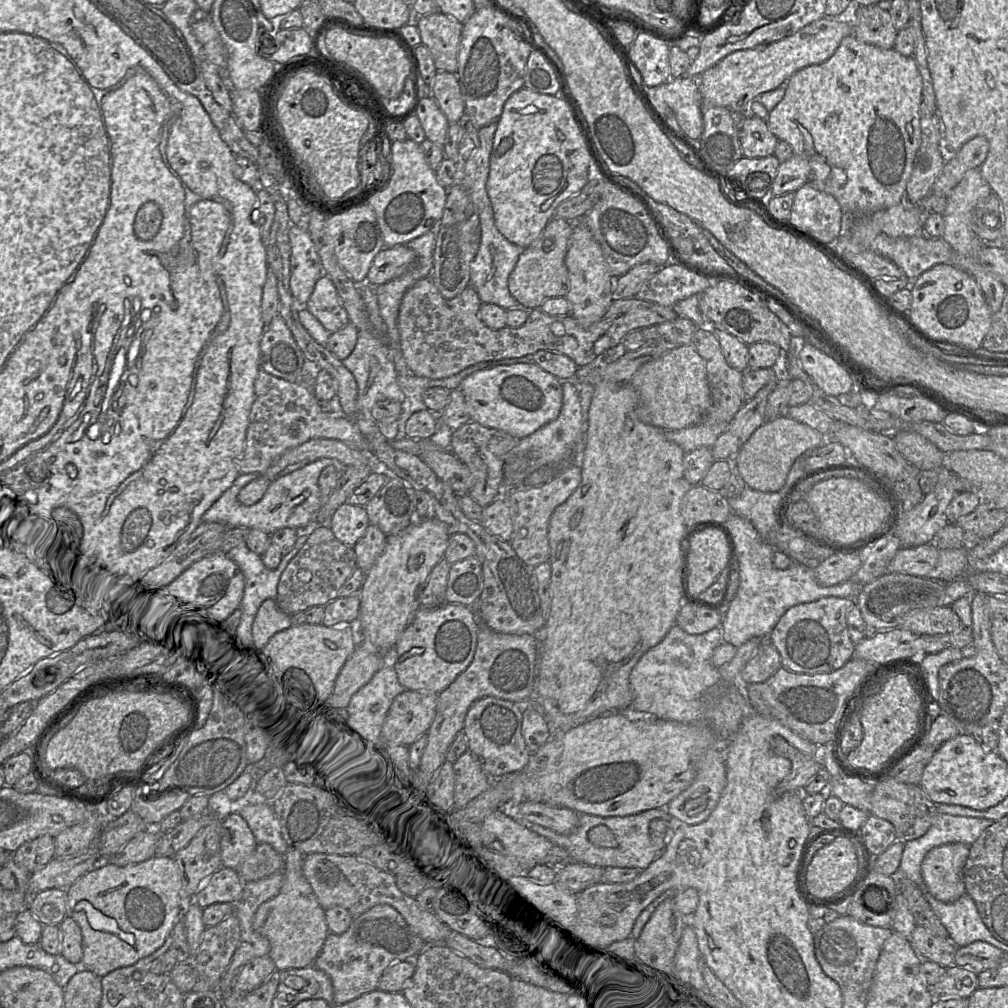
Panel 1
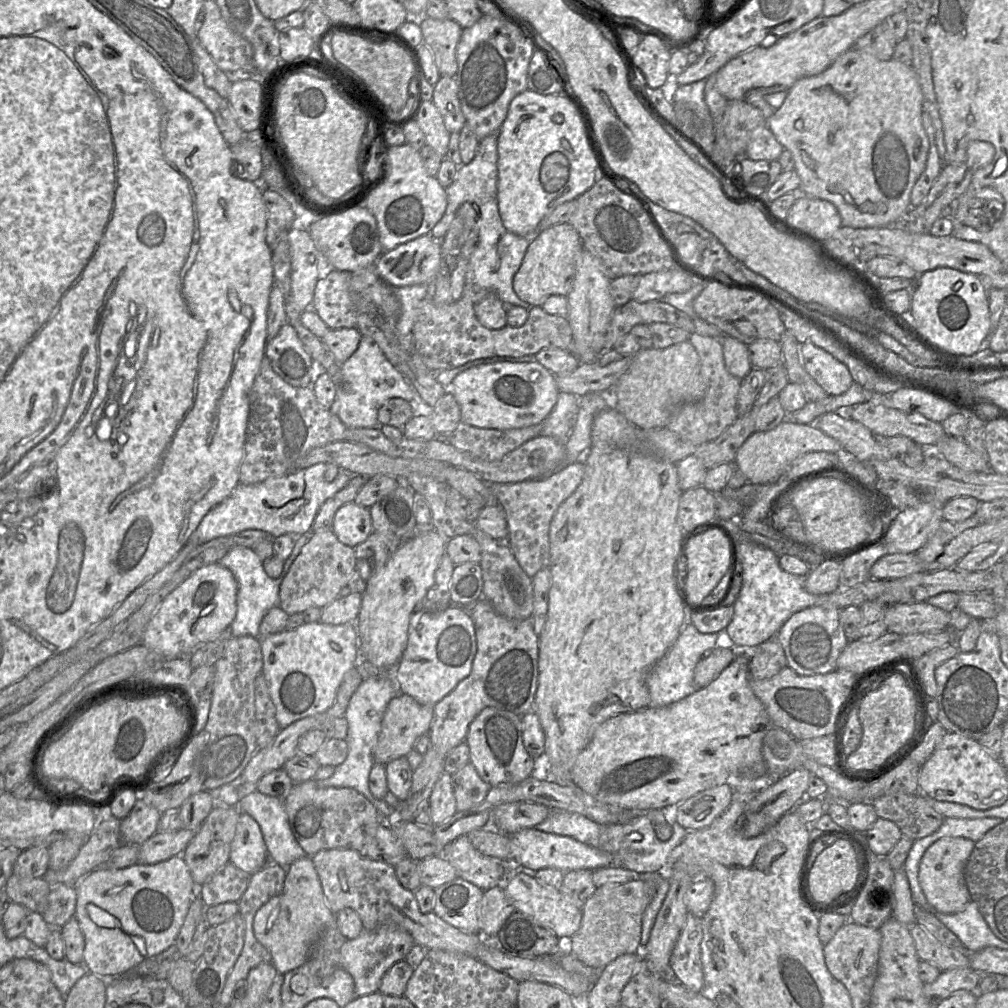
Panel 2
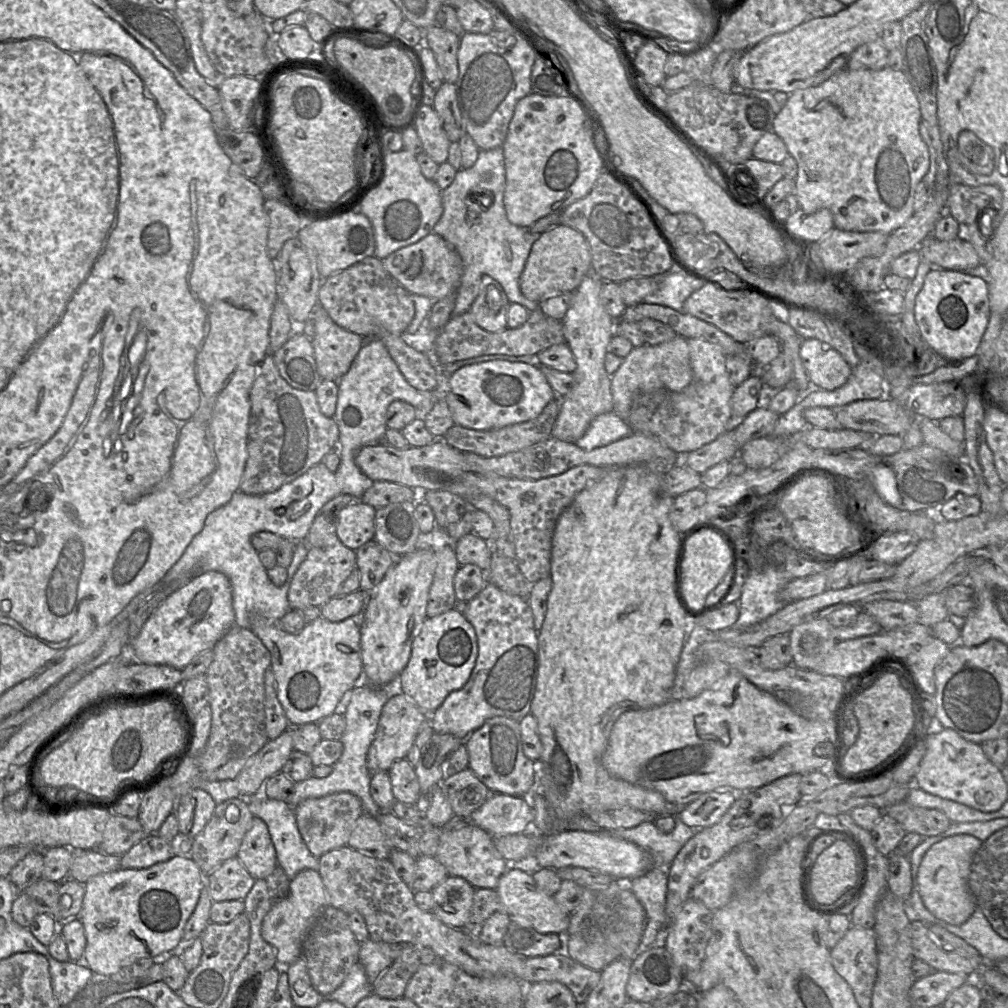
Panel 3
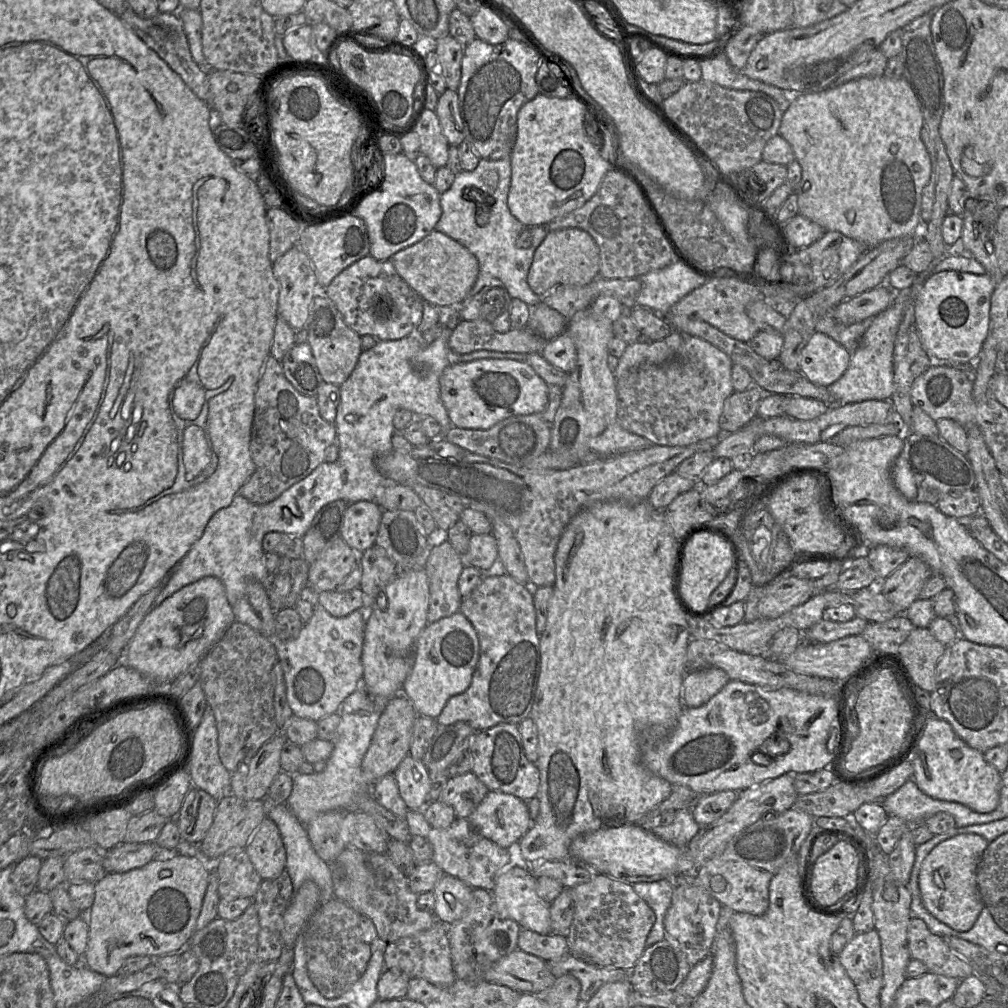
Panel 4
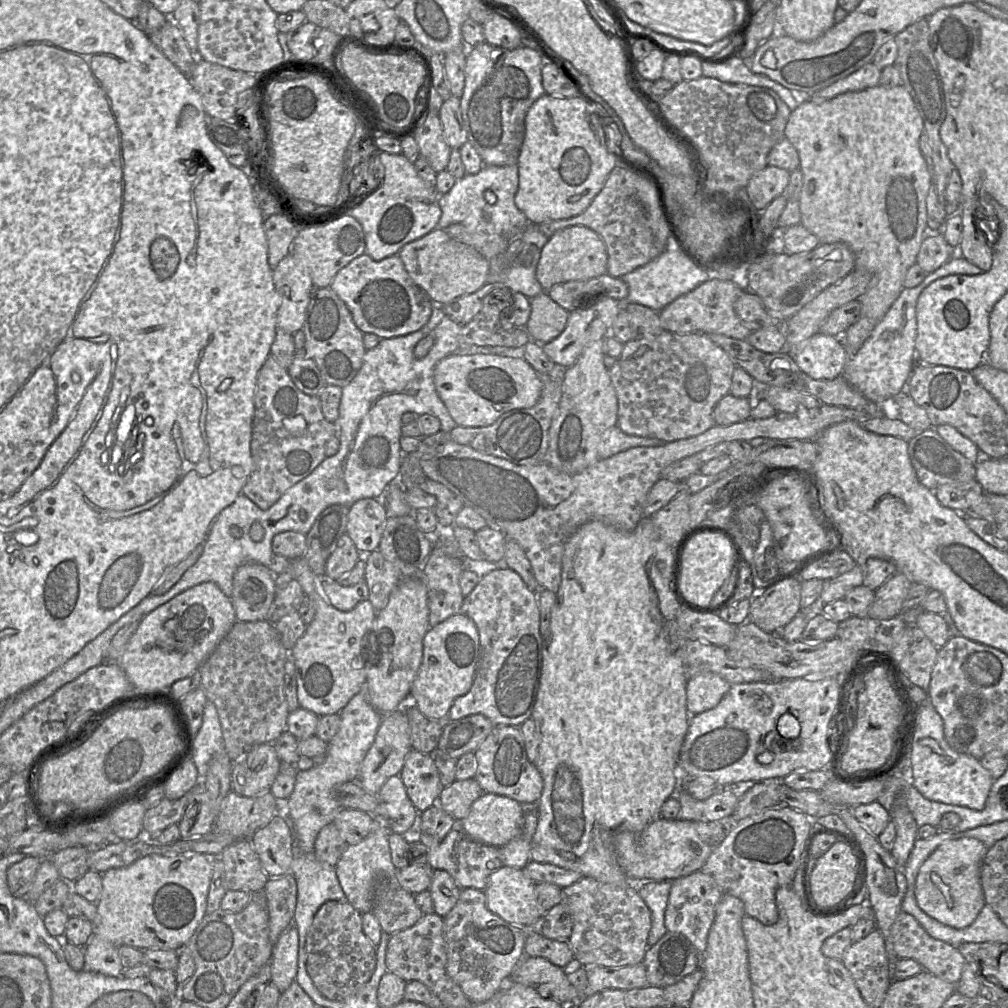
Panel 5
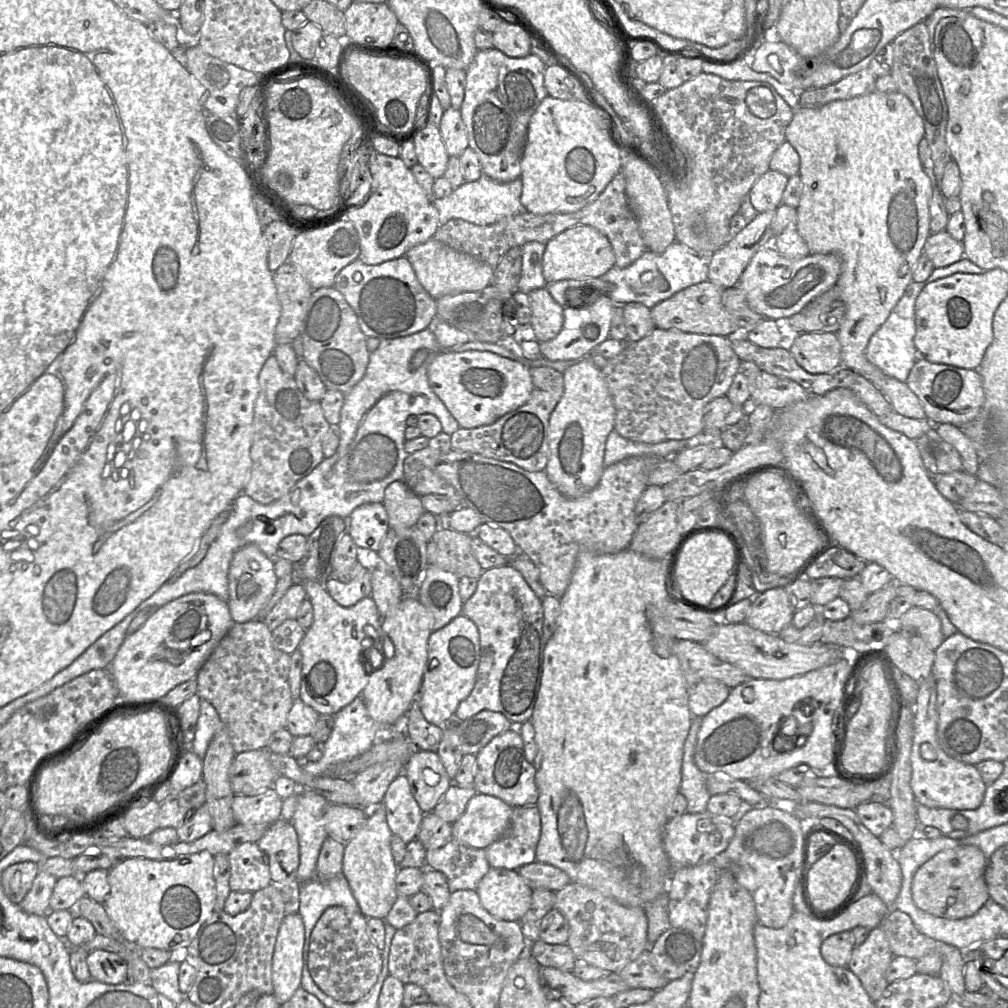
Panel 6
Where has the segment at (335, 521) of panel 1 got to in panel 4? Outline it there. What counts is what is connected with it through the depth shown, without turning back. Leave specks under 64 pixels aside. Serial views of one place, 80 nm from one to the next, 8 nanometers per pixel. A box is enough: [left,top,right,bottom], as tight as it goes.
[340,501,384,555]

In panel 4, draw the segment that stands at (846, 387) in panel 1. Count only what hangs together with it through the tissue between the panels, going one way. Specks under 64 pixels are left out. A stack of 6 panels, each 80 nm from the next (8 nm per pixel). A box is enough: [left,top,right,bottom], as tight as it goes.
[798,332,851,387]

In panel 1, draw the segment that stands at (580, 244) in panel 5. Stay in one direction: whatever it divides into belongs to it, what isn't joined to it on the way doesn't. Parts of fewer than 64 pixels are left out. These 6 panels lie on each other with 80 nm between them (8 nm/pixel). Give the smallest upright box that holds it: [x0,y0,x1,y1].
[508,217,572,310]

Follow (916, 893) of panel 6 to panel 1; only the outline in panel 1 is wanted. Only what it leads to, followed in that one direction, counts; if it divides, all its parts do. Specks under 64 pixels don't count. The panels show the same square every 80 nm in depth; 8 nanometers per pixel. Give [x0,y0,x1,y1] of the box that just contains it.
[922,844,970,903]

